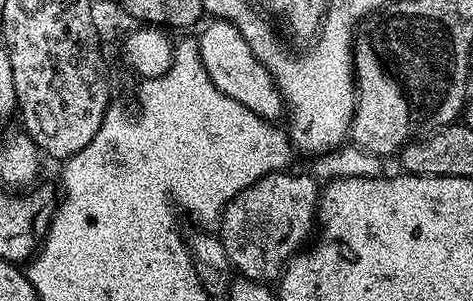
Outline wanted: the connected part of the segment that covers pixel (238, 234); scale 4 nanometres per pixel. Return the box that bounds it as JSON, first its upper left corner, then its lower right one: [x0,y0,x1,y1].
[221,171,320,282]

